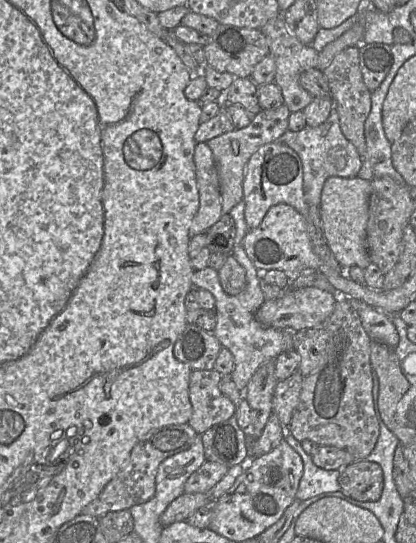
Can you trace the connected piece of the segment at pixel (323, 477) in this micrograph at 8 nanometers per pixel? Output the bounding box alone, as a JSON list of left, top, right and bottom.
[285,433,340,501]

